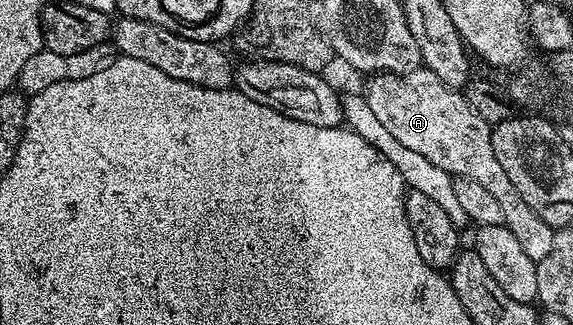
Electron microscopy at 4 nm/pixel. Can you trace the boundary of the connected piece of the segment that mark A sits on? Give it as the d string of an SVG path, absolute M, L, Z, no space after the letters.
M424 67L410 73L379 73L370 76L368 81L369 86L363 89L365 102L394 139L399 139L403 147L423 155L423 159L431 159L431 163L435 163L435 167L439 167L444 173L453 177L470 177L475 179L475 183L487 187L487 191L491 191L491 195L499 199L504 224L515 235L515 239L519 239L523 251L527 251L527 255L531 255L535 262L547 259L555 231L547 223L543 223L543 219L539 219L539 215L535 215L535 211L531 211L527 203L523 203L519 191L515 191L515 183L511 183L511 179L507 179L506 173L503 172L503 167L499 167L499 159L495 159L495 151L491 147L493 130L485 122L483 115L475 115L471 103L467 103L464 92L448 89L443 79L439 79L439 75Z

